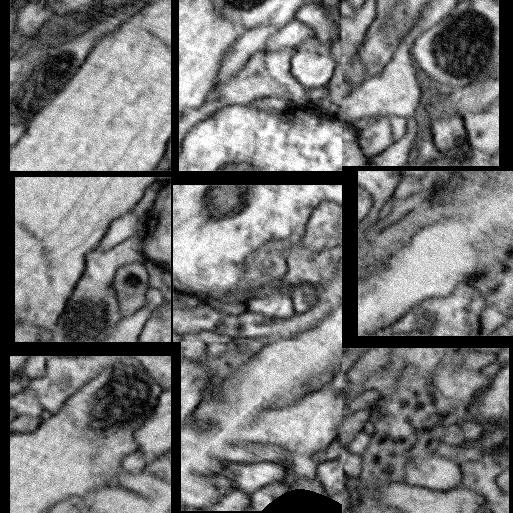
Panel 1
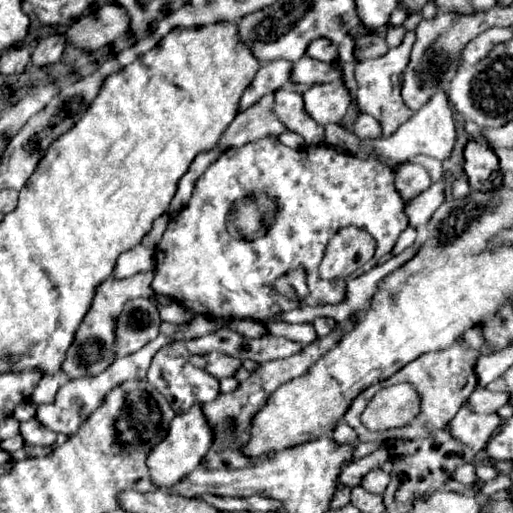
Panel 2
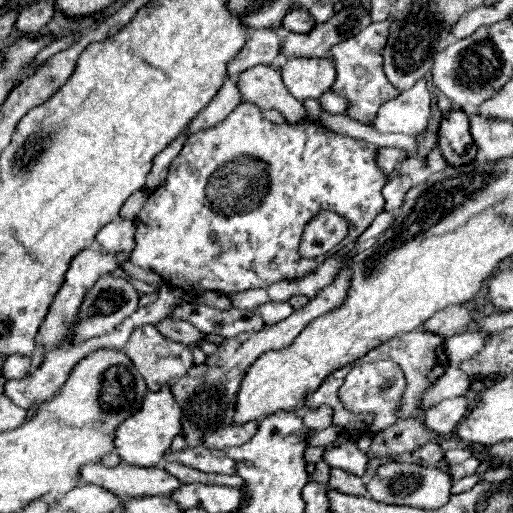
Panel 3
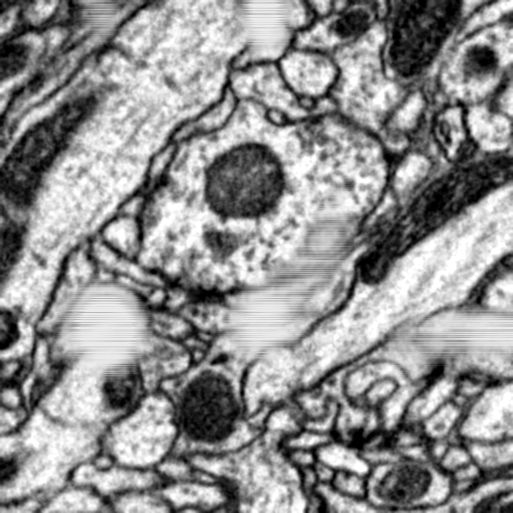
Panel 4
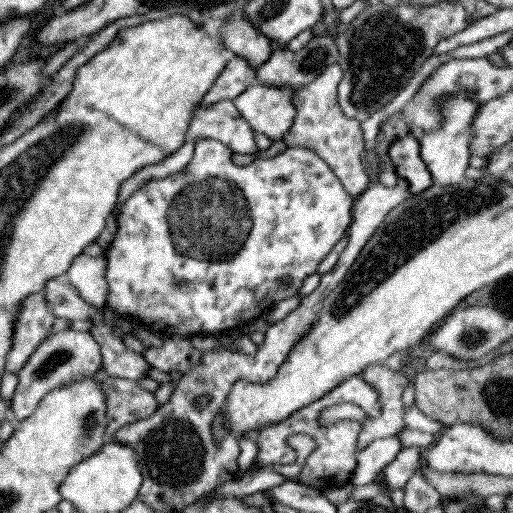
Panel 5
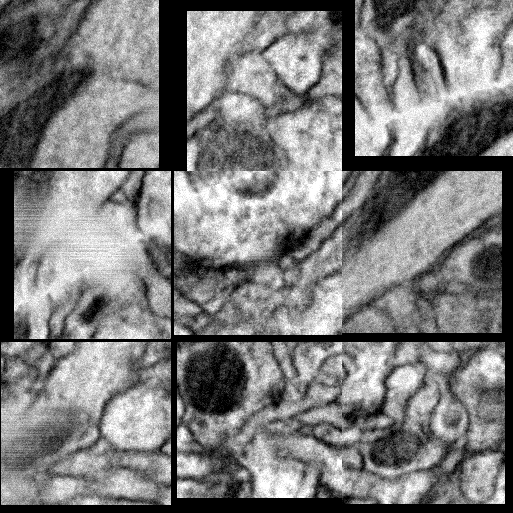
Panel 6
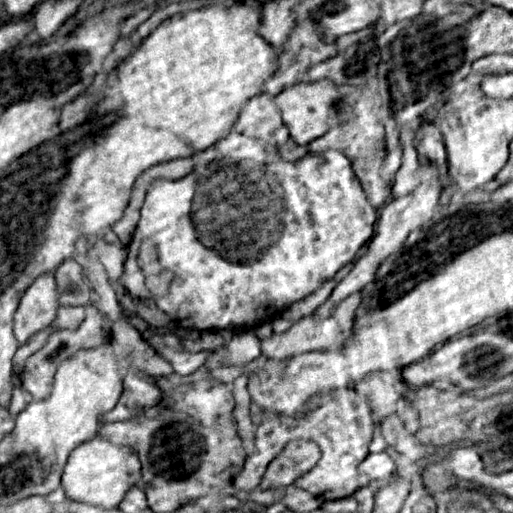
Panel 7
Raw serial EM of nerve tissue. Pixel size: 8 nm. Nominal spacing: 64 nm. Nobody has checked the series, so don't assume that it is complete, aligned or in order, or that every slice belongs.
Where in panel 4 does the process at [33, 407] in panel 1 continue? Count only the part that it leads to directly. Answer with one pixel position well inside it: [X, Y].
[0, 420]

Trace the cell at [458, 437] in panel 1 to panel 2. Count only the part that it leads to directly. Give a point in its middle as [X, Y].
[466, 474]

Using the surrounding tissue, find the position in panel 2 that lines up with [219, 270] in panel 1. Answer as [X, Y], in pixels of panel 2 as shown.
[240, 294]

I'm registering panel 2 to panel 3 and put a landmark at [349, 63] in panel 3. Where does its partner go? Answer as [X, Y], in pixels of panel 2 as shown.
[370, 85]

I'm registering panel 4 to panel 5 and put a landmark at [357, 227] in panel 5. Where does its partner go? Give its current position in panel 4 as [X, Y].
[396, 189]

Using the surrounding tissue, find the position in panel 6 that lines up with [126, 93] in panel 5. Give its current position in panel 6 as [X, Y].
[123, 38]

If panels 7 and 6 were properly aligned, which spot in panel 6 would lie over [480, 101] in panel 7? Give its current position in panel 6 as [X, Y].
[467, 4]

